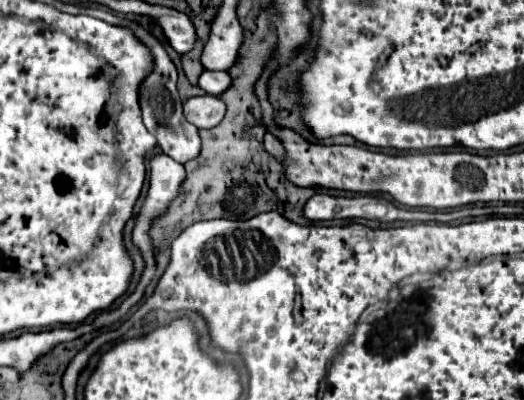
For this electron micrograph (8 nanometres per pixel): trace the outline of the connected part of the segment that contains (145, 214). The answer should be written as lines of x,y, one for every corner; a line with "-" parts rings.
156,154
150,158
150,186
142,208
134,216
132,230
132,244
138,250
150,246
148,228
152,224
152,216
162,214
168,208
168,202
172,202
172,198
178,194
180,182
184,178
186,178
184,166
168,158
166,154

